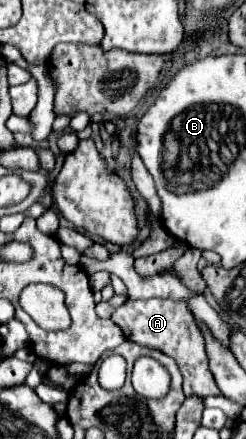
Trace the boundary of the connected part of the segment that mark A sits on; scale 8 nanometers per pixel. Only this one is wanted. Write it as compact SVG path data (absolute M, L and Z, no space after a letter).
M127 300L123 306L115 310L111 316L115 324L123 330L127 340L133 340L141 346L157 348L171 358L177 360L179 370L183 374L183 390L185 394L199 394L201 398L219 394L219 388L215 386L215 378L209 370L207 354L205 354L205 338L199 330L199 326L193 320L193 314L185 302L173 302L173 300Z

